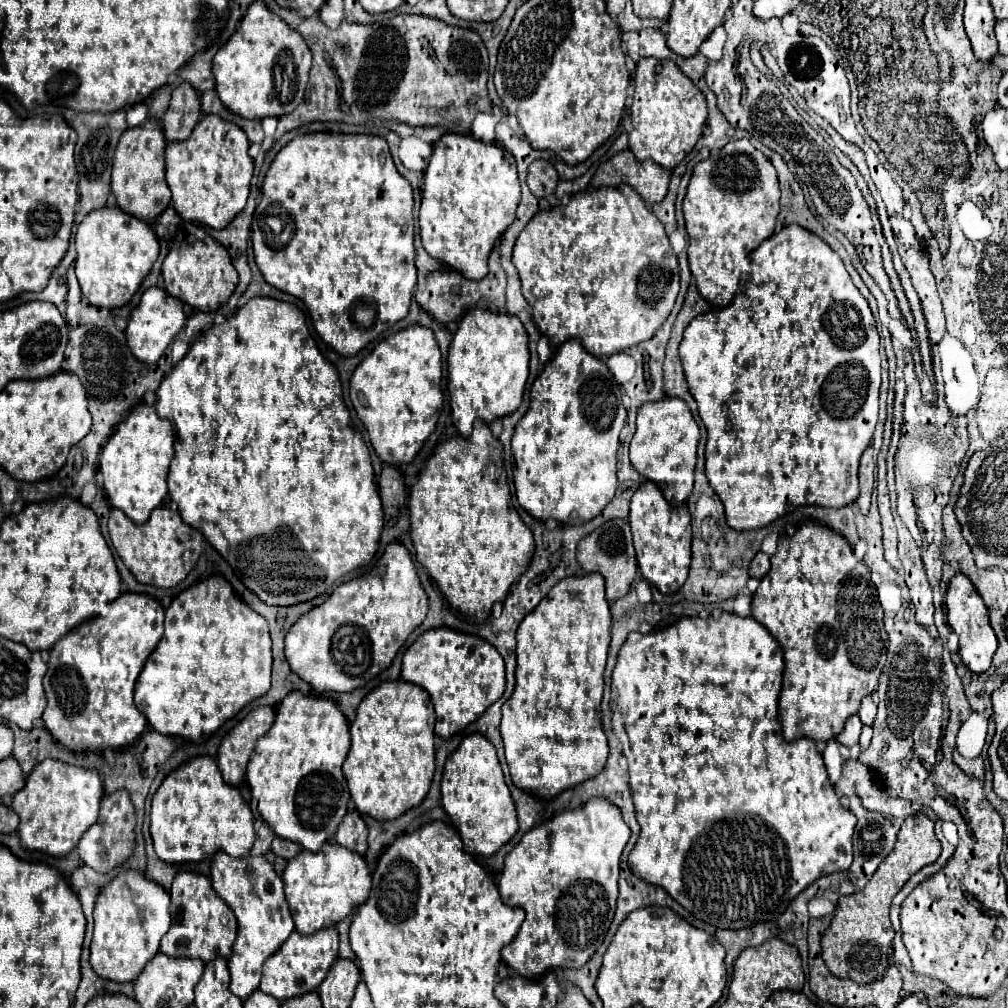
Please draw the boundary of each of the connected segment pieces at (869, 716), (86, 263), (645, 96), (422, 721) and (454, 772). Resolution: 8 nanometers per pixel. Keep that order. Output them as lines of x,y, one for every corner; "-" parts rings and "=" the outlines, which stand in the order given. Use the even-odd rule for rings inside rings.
869,695
861,701
861,709
859,709
859,717
861,717
861,723
863,725
873,725
875,721
875,715
877,715
877,703
875,703
875,697
=
103,207
89,213
75,233
75,273
81,295
93,307
117,309
127,305
139,291
159,255
159,243
153,229
117,207
=
647,57
637,63
631,119
633,131
629,133
629,149
637,161
651,159
665,169
675,169
699,141
707,123
707,105
701,91
675,63
661,63
659,59
=
403,679
379,685
361,701
357,717
351,723
351,751
343,763
343,775
347,779
351,799
361,815
369,815
377,821
393,821
409,809
421,805
427,797
435,773
435,723
431,721
431,715
435,715
435,711
429,693
=
477,733
465,737
459,749
447,759
441,781
441,803
461,833
465,849
473,855
489,857
497,853
497,849
501,849
501,845
505,845
519,829
515,805
503,781
495,747

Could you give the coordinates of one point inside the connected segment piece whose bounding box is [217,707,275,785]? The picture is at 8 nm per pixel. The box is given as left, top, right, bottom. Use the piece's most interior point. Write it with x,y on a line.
234,753

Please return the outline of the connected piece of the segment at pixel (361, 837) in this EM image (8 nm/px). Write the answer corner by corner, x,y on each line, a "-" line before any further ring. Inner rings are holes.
349,811
343,817
335,837
337,837
339,845
343,845
359,855
365,855
365,851
367,851
367,825
363,823
363,819
357,811

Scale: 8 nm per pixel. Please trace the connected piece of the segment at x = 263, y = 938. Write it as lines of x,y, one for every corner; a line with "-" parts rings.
217,853
211,865
211,885
215,893
231,907
237,917
237,941
233,945
233,955
229,959
231,971
231,993
245,1001
257,987
261,979
261,967
267,957
271,957
285,939
293,933
293,917
289,913
283,881
273,871
273,865
265,857
241,857
233,859
225,853

